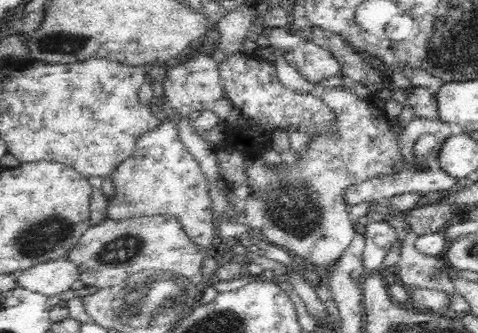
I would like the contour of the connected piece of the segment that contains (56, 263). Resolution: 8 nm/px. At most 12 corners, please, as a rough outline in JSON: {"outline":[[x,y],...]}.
{"outline":[[69,252],[16,273],[26,289],[57,296],[72,290],[80,267]]}

